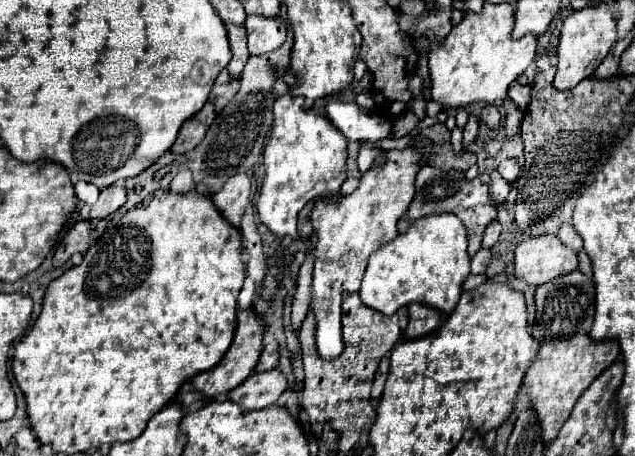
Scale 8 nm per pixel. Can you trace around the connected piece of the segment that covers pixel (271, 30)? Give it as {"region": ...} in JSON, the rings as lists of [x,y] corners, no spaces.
{"region":[[[247,16],[247,44],[251,56],[263,56],[277,50],[285,42],[285,26],[281,18]]]}

